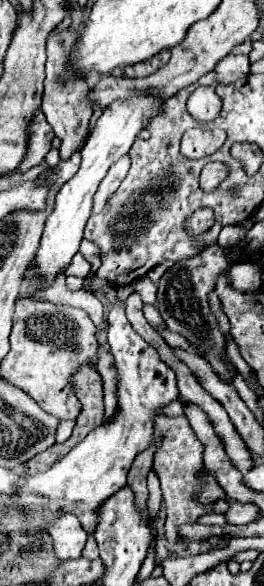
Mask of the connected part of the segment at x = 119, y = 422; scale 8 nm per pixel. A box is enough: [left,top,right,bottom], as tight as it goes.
[18,284,180,534]

